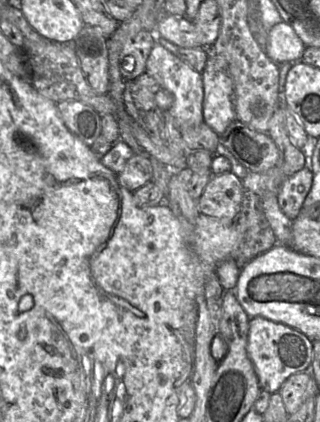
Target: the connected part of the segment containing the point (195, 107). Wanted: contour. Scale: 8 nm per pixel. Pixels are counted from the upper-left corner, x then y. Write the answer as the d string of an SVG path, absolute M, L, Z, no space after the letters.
M158 41L154 43L148 55L145 73L156 79L161 88L172 94L173 102L168 112L178 130L179 127L194 127L204 122L202 73L193 69L177 55L166 50Z

